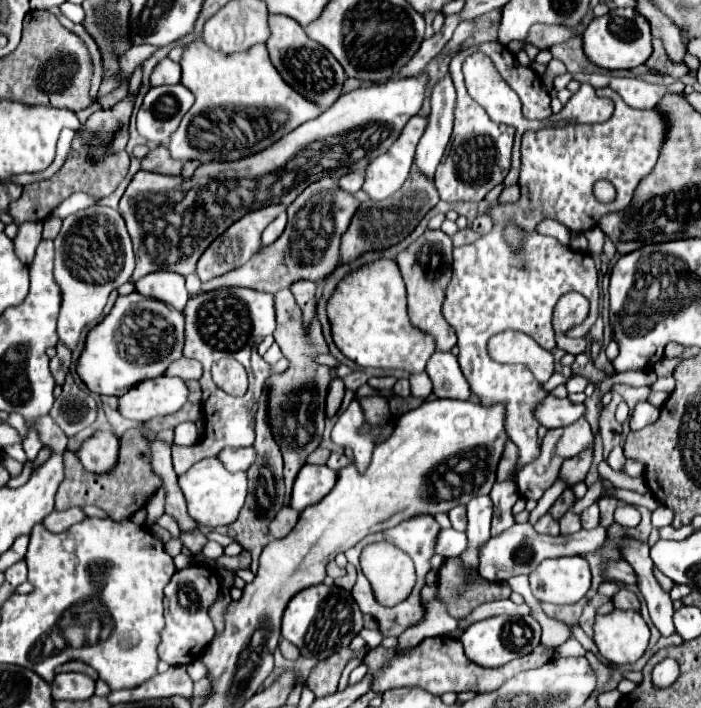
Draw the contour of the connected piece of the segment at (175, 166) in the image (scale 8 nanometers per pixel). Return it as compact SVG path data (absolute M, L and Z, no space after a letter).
M157 146L153 148L143 160L141 160L141 168L149 170L149 172L157 172L157 174L179 174L183 168L181 160L173 160L171 152L167 146Z

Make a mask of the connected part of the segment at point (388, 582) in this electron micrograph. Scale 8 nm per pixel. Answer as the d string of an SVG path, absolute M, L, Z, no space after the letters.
M379 542L371 544L361 554L361 568L371 582L373 596L379 604L395 606L409 596L415 584L415 568L411 558L401 548Z

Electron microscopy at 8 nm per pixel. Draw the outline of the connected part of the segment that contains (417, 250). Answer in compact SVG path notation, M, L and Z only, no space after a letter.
M425 230L421 238L417 238L409 248L397 254L397 264L401 268L405 286L407 286L407 300L411 306L411 322L421 328L423 332L435 336L437 350L451 350L457 344L457 334L449 326L449 322L441 314L441 304L445 300L445 288L451 280L451 238L441 230Z

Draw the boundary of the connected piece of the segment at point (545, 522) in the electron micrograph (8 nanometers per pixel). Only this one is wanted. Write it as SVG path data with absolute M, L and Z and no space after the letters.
M545 514L545 516L541 516L541 518L537 520L535 530L537 530L539 534L551 534L551 536L557 536L557 534L559 534L559 522L557 522L553 516Z

